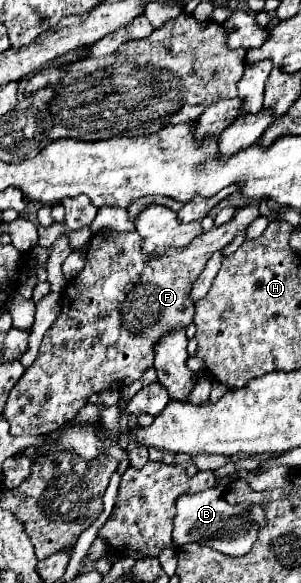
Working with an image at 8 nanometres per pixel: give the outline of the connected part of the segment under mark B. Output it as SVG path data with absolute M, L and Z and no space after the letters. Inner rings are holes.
M209 488L197 494L185 494L177 500L177 514L173 520L173 540L177 546L197 542L227 556L245 556L265 526L267 514L257 504L229 504L219 488Z

